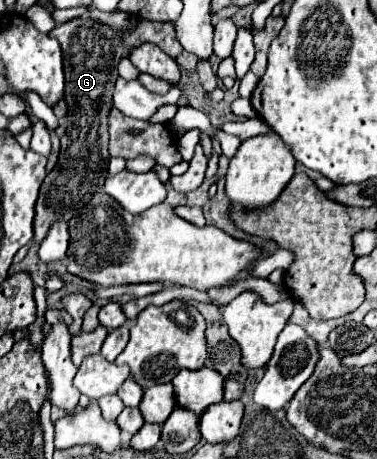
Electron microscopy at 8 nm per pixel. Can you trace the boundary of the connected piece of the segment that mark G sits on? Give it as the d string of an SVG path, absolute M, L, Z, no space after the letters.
M77 17L63 25L55 25L49 31L49 37L55 37L63 49L63 67L65 67L65 101L69 105L65 135L61 137L61 153L59 163L45 177L41 185L41 193L35 205L35 221L33 221L33 243L41 243L47 235L49 227L55 221L71 221L95 193L99 193L107 179L107 163L109 163L109 133L107 133L107 113L113 105L113 85L117 79L117 63L121 57L127 57L129 49L141 45L143 41L159 45L165 53L177 59L183 53L175 37L173 23L153 23L139 21L133 33L119 35L103 23L97 23L89 17Z

